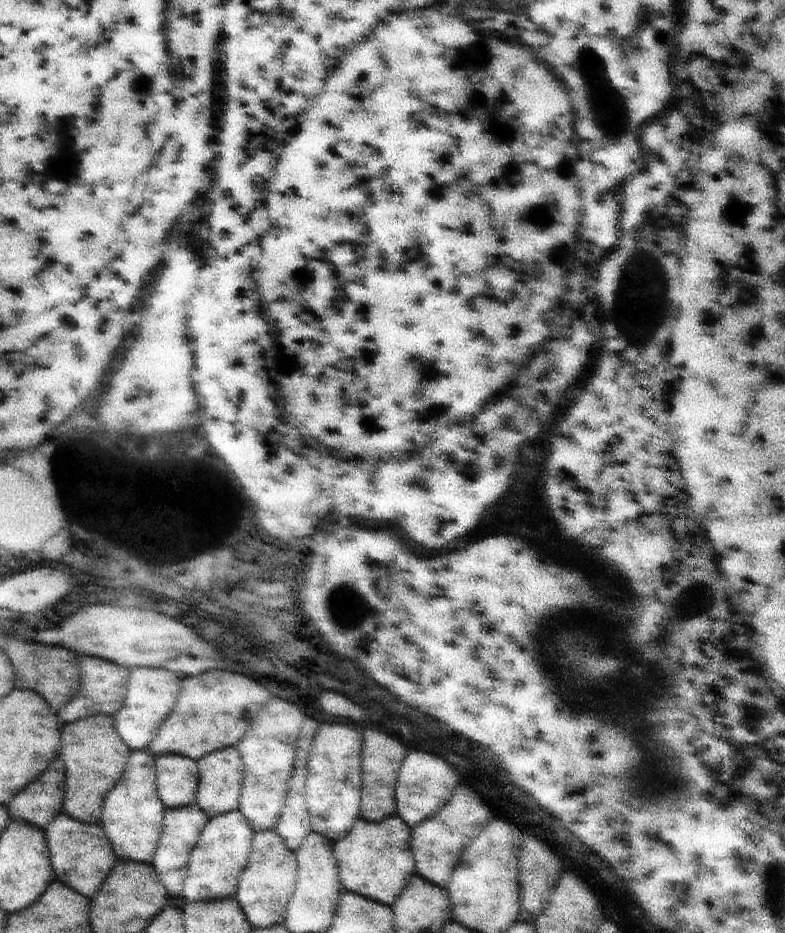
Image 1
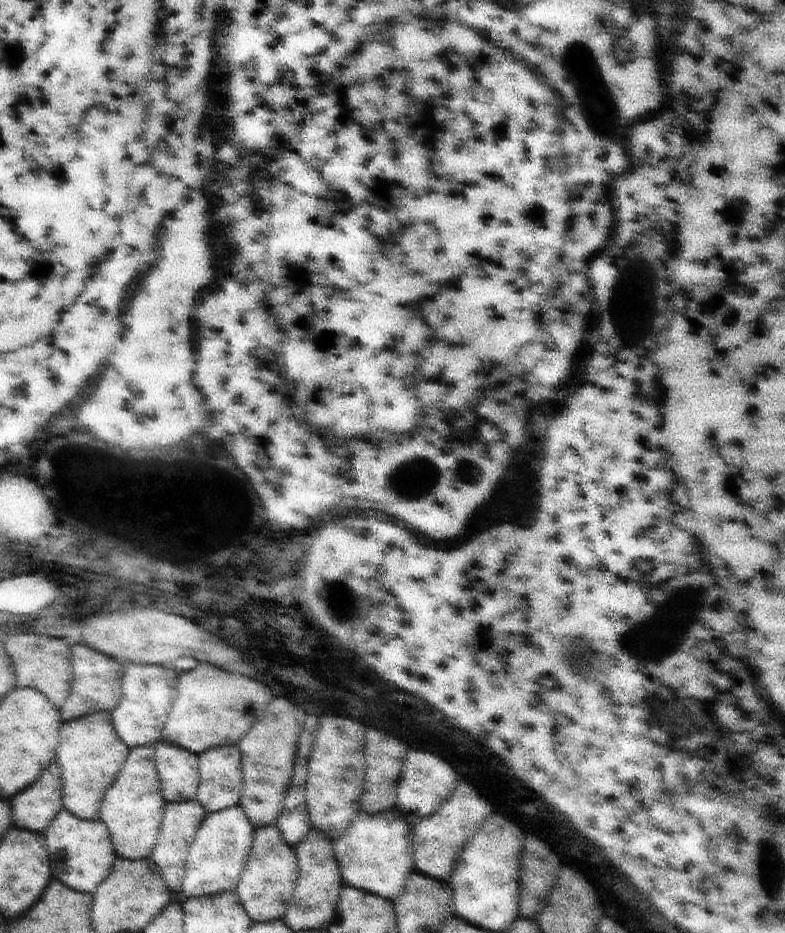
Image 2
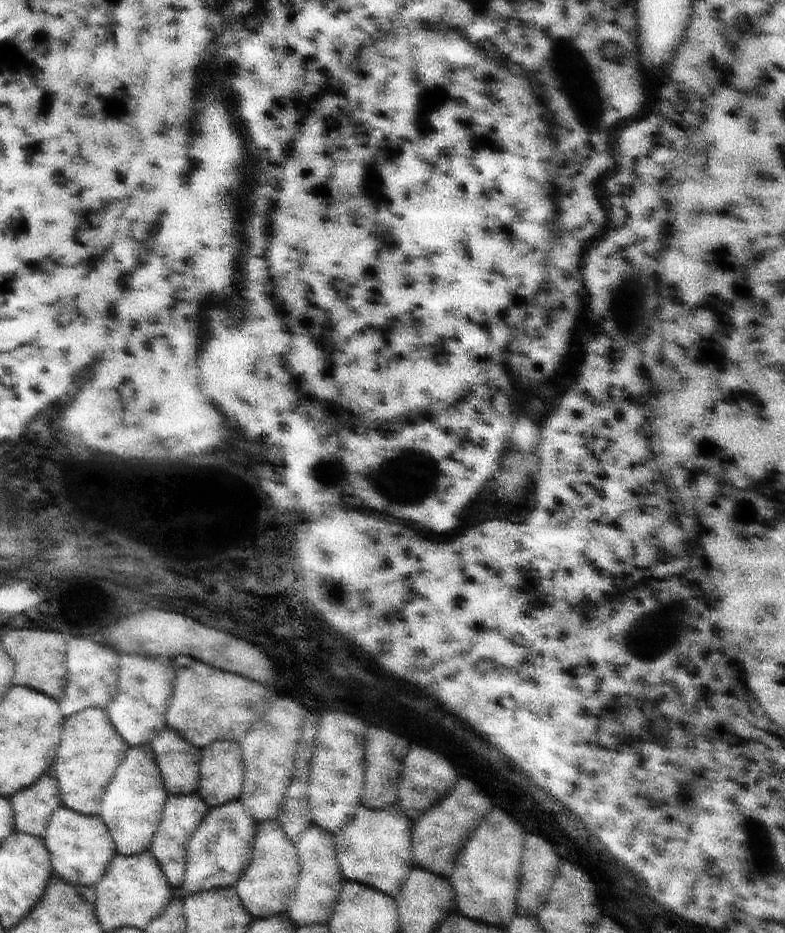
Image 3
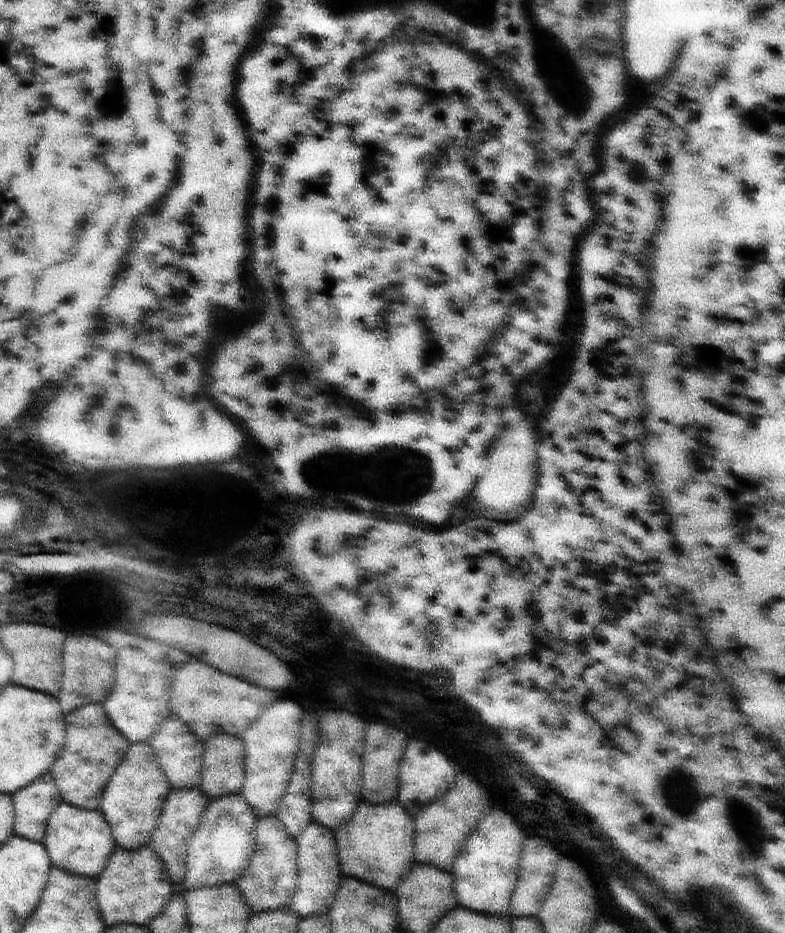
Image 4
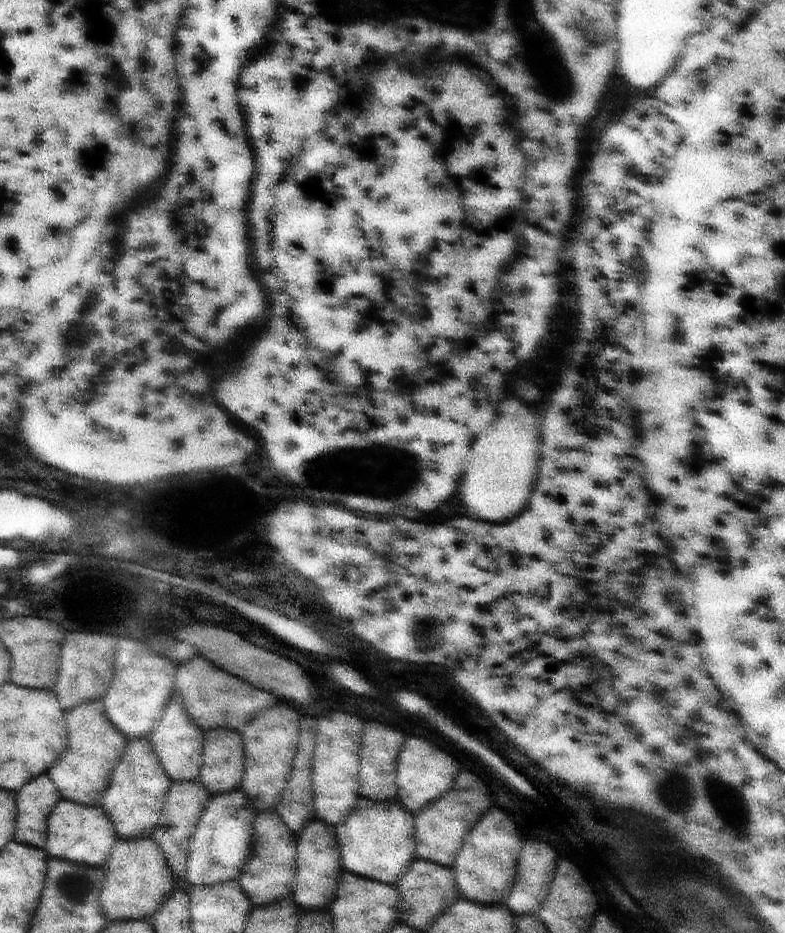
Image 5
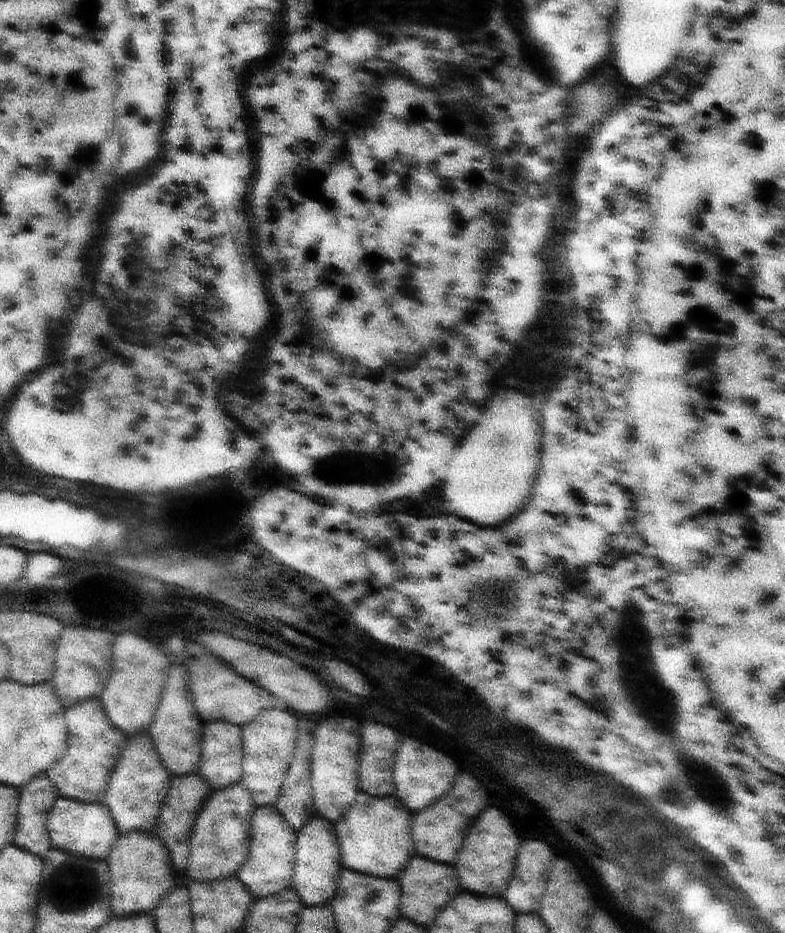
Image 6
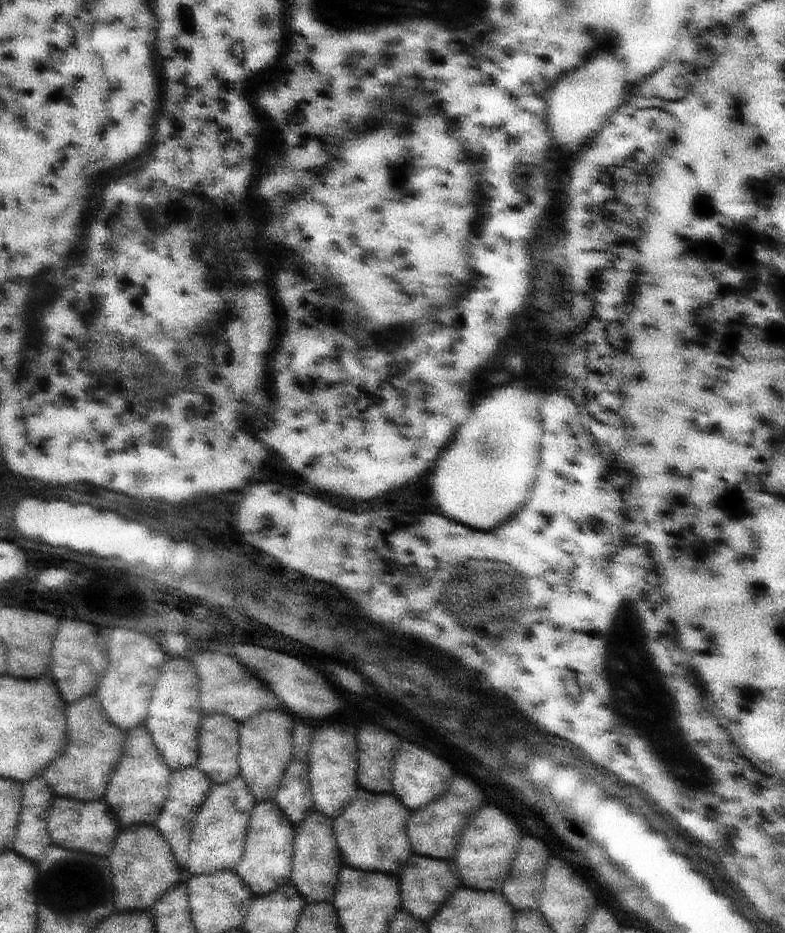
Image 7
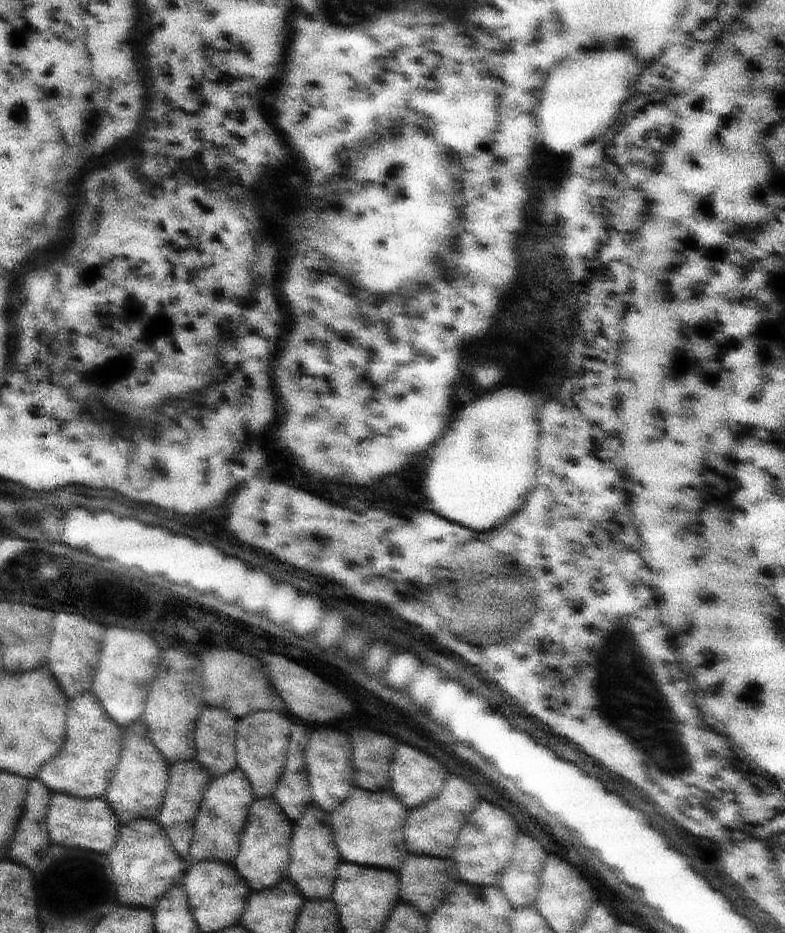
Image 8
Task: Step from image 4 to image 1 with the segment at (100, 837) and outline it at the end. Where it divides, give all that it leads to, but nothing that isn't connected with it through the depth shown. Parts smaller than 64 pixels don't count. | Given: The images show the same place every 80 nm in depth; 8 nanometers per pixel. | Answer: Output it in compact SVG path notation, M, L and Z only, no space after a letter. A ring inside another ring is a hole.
M57 814L44 831L48 836L57 879L89 899L96 897L112 874L113 866L120 860L104 828L101 825L80 822L67 814Z

